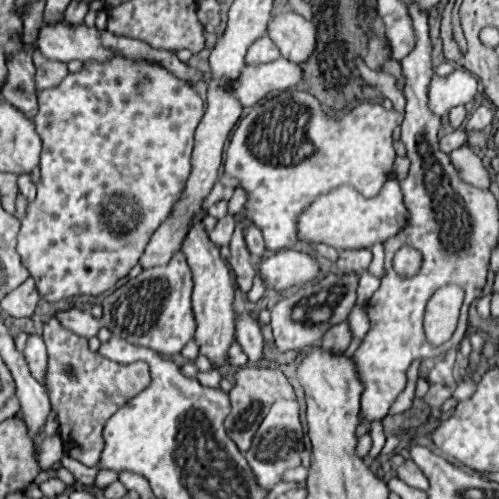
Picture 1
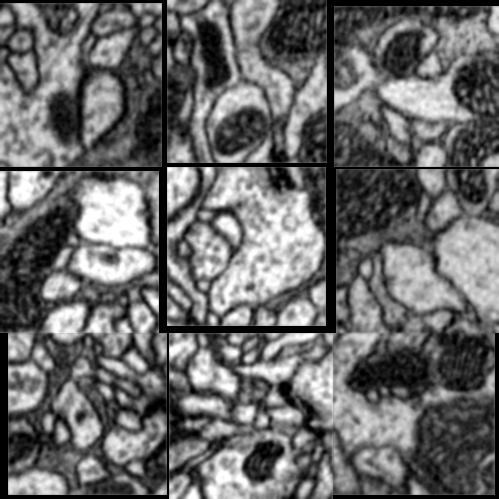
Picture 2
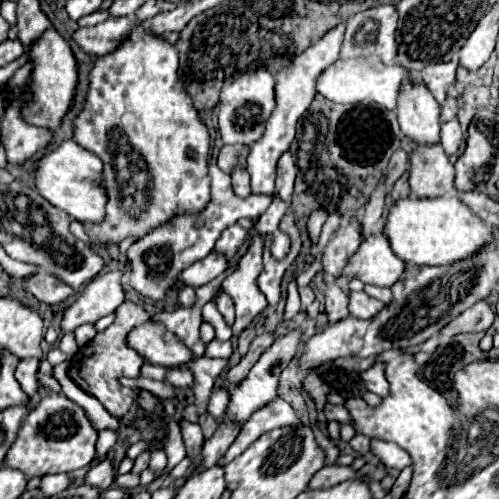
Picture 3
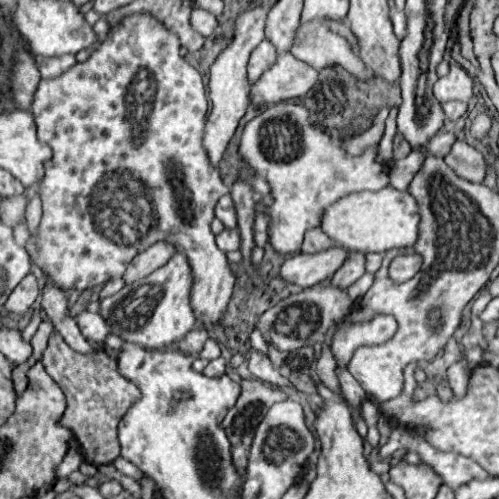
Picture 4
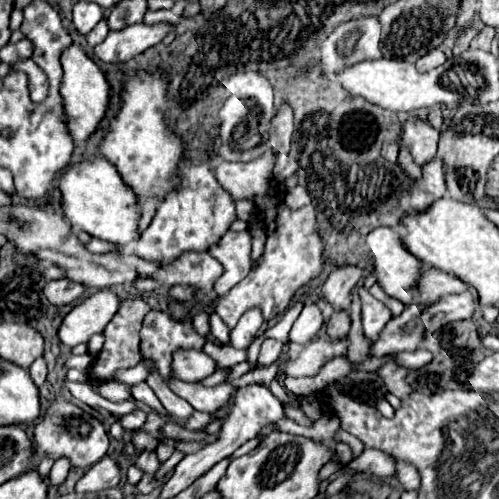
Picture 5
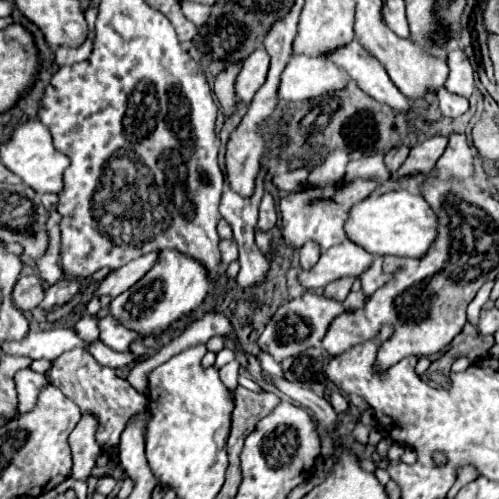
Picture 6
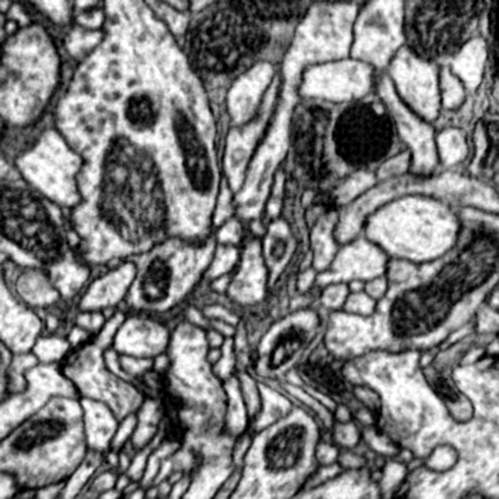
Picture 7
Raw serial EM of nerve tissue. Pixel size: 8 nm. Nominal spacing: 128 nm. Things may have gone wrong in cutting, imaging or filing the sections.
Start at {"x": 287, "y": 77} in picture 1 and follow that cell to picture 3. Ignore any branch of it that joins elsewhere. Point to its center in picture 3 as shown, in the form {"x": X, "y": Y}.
{"x": 352, "y": 80}

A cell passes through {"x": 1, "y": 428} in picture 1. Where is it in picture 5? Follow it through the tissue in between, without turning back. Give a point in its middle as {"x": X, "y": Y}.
{"x": 66, "y": 432}

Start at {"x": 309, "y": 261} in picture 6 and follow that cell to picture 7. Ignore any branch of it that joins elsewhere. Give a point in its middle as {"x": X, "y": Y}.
{"x": 306, "y": 279}

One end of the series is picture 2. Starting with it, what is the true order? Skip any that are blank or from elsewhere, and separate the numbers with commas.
2, 5, 3, 7, 6, 4, 1

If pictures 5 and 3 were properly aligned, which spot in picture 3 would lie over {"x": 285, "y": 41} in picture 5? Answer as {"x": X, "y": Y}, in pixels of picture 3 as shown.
{"x": 291, "y": 47}

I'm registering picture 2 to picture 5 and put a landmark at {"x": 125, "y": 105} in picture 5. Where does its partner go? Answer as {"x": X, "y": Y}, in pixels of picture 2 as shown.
{"x": 114, "y": 101}

